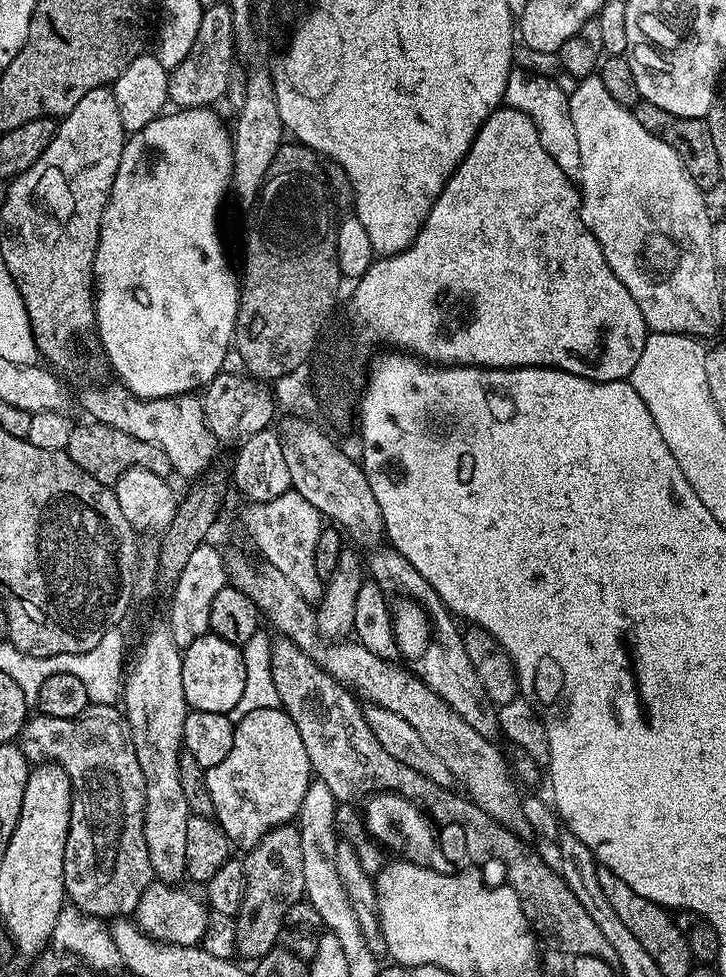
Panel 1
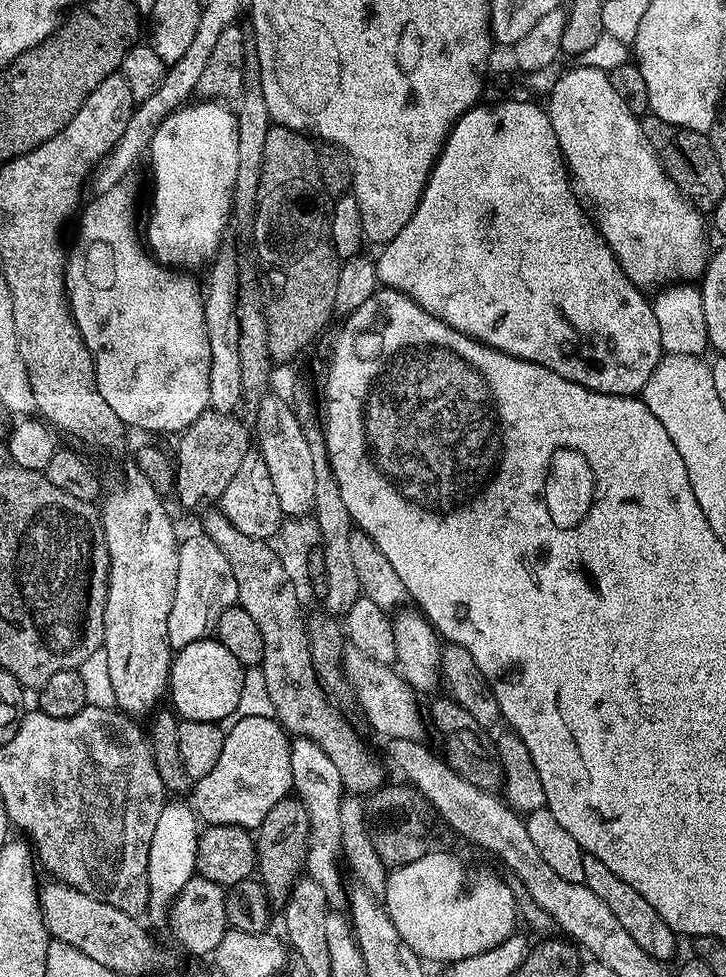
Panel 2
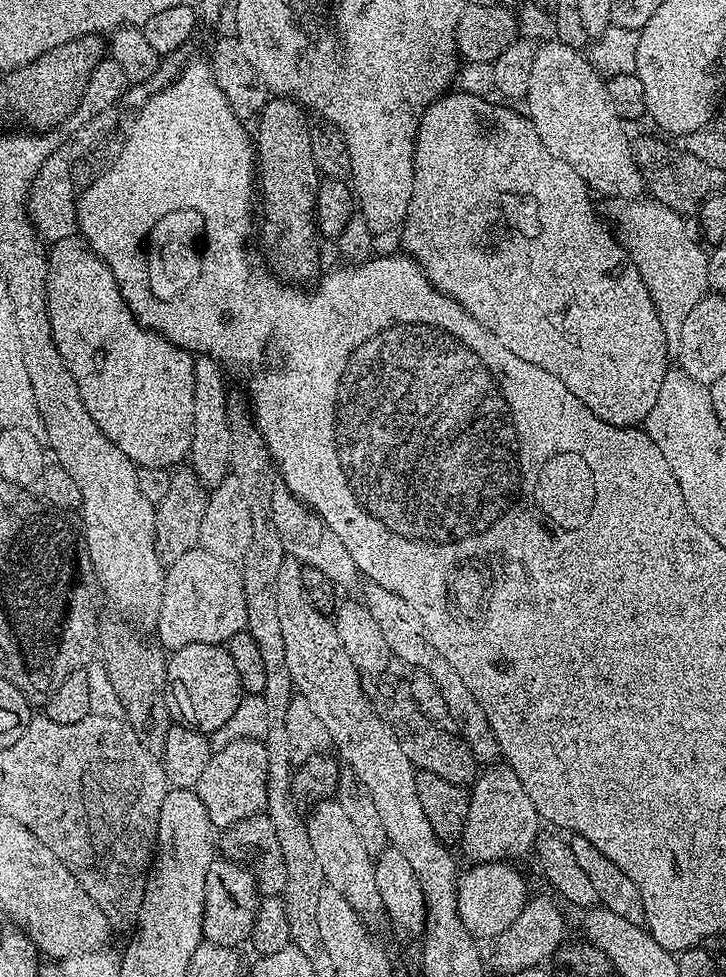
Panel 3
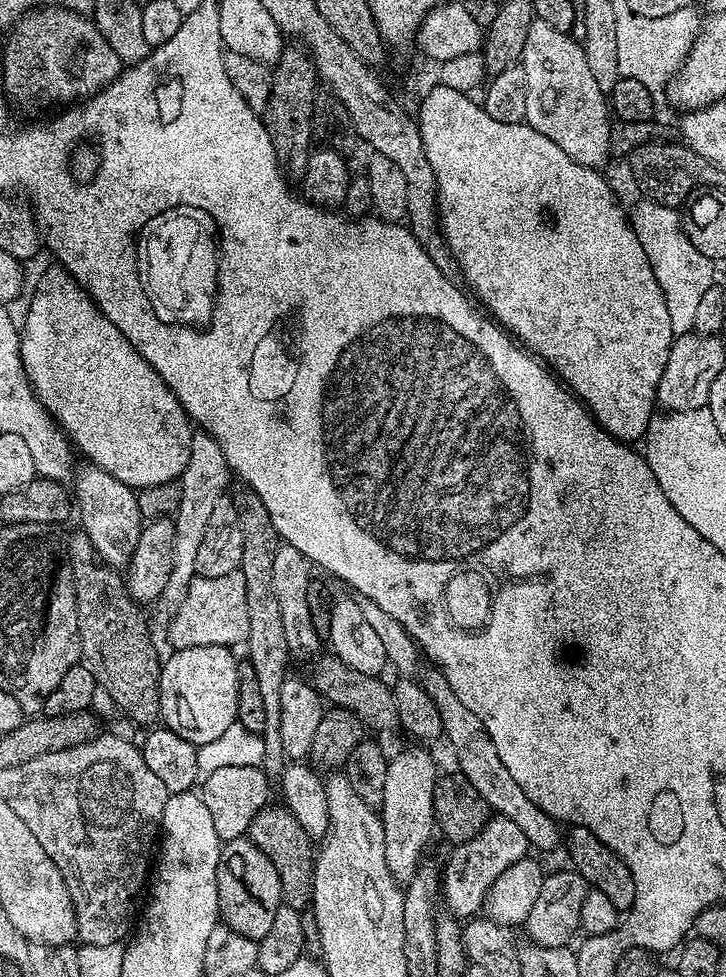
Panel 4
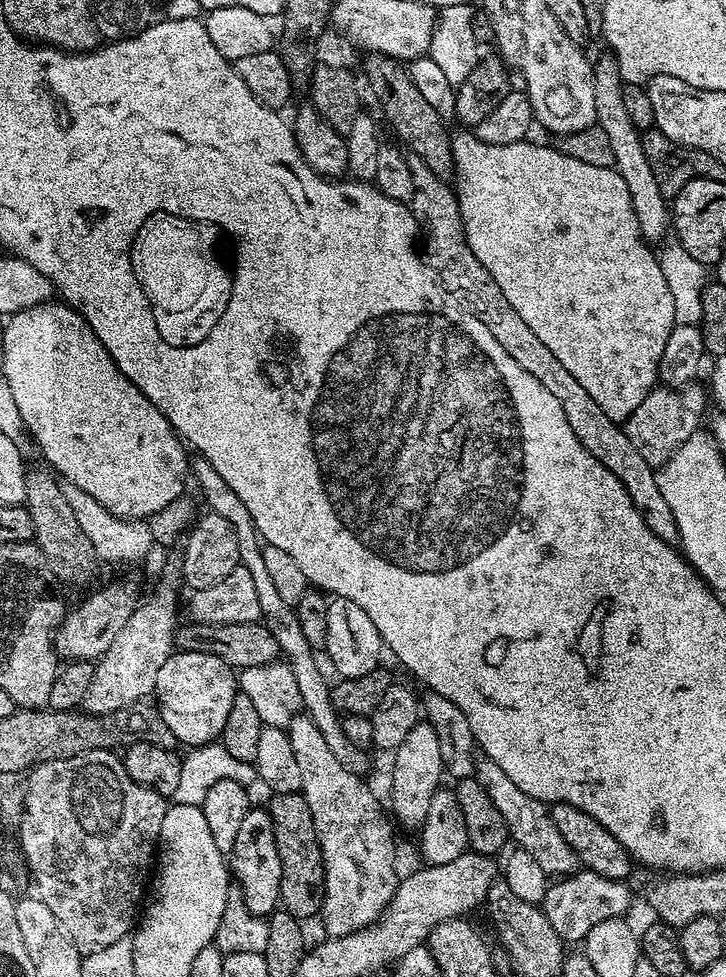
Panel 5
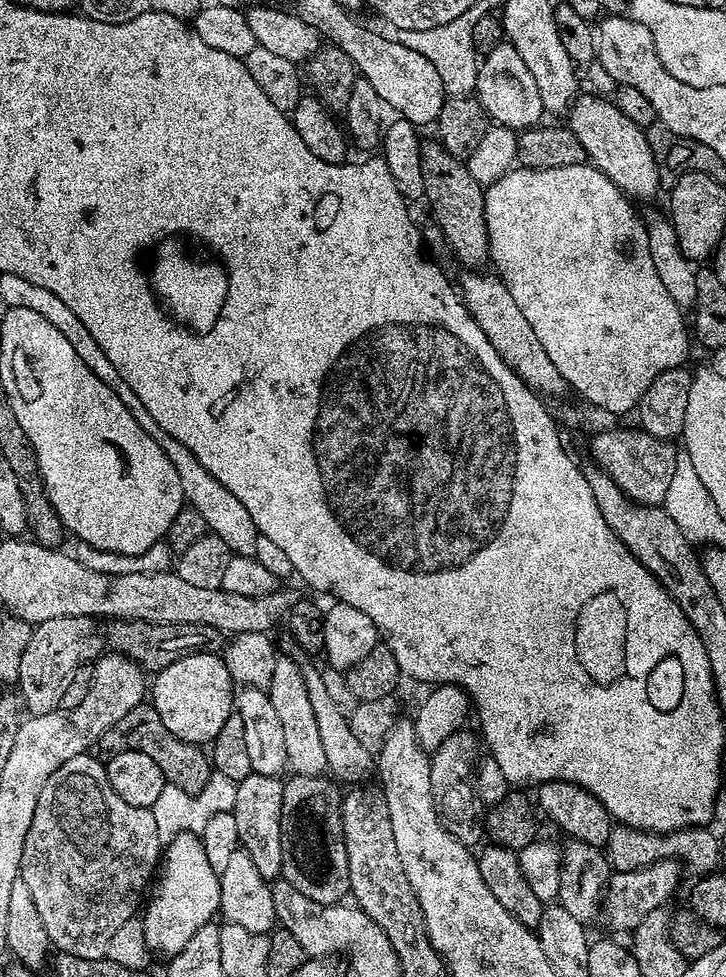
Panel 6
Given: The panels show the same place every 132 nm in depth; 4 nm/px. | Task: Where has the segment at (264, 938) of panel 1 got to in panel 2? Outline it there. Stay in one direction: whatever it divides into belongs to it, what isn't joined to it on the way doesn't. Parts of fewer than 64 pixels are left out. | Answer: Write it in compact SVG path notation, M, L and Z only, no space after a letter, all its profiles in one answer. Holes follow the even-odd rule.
M292 794L279 800L274 810L270 810L270 814L262 818L259 828L255 829L256 867L259 879L268 892L269 901L283 902L288 899L292 885L305 867L304 856L308 852L309 834L310 814L306 814L306 806Z

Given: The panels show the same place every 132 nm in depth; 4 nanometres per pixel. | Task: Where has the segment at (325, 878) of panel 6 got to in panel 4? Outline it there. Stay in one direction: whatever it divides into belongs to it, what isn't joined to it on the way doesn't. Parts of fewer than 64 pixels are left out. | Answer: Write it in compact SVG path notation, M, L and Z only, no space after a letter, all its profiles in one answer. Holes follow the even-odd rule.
M266 806L250 822L246 838L272 864L276 876L280 879L280 894L287 907L303 909L310 900L310 837L298 826L291 812L284 806L272 808Z

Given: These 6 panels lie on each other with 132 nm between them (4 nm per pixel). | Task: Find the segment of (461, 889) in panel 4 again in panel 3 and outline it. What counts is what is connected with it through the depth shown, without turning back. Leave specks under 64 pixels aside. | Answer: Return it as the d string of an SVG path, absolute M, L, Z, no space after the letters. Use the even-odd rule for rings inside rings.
M496 762L477 775L468 793L468 813L462 837L464 852L472 862L494 864L515 861L515 856L531 848L533 851L541 835L540 827L542 821L538 810L534 802L530 802L530 794L526 794L512 768L503 762Z

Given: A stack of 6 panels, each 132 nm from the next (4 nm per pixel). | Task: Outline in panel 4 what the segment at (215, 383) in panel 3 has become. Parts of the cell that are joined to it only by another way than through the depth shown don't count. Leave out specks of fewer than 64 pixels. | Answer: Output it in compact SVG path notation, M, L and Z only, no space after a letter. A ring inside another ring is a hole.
M204 430L193 431L190 442L190 462L186 462L186 470L178 481L182 490L180 505L176 508L174 519L176 522L176 537L174 538L174 558L170 576L164 586L163 603L175 606L182 602L184 592L192 577L197 575L196 559L198 545L202 542L202 534L206 534L206 522L210 522L210 513L218 498L222 498L229 491L228 476L230 469L226 462L226 454L222 454L222 446L213 436Z

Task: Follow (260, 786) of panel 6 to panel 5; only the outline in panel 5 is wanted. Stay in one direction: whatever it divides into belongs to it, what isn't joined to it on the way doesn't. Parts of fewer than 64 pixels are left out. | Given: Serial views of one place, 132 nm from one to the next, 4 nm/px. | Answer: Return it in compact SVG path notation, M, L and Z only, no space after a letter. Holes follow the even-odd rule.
M249 807L242 826L234 837L230 853L230 876L235 887L242 890L246 910L265 918L277 911L280 904L280 883L282 882L282 862L278 858L278 846L274 842L274 830L267 807Z

